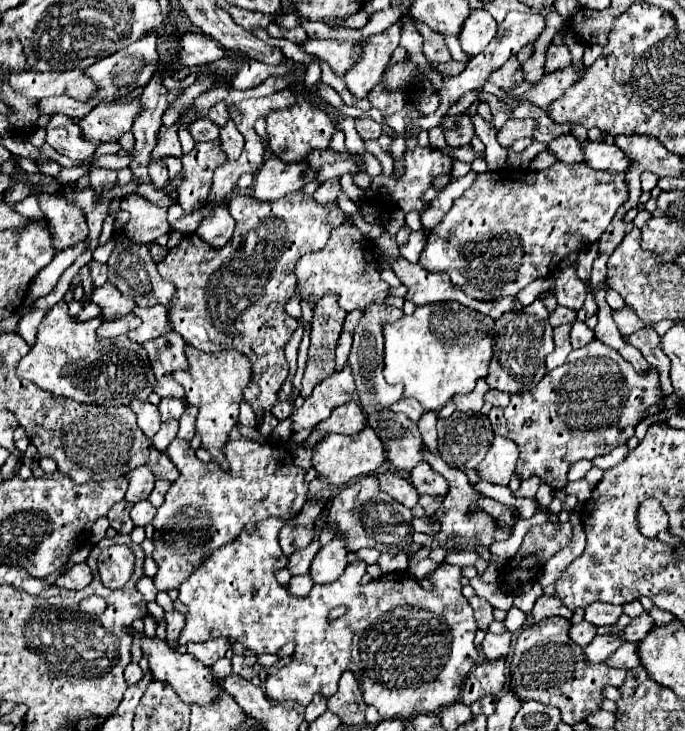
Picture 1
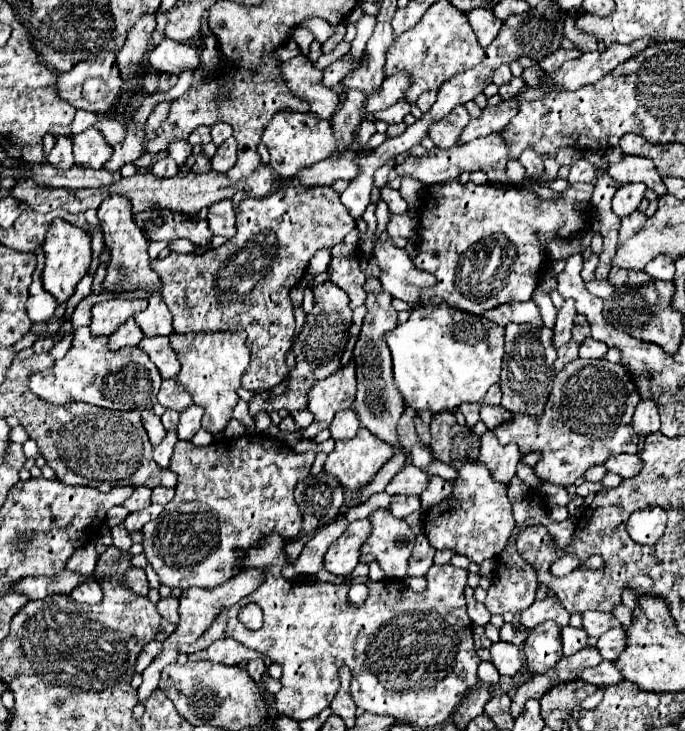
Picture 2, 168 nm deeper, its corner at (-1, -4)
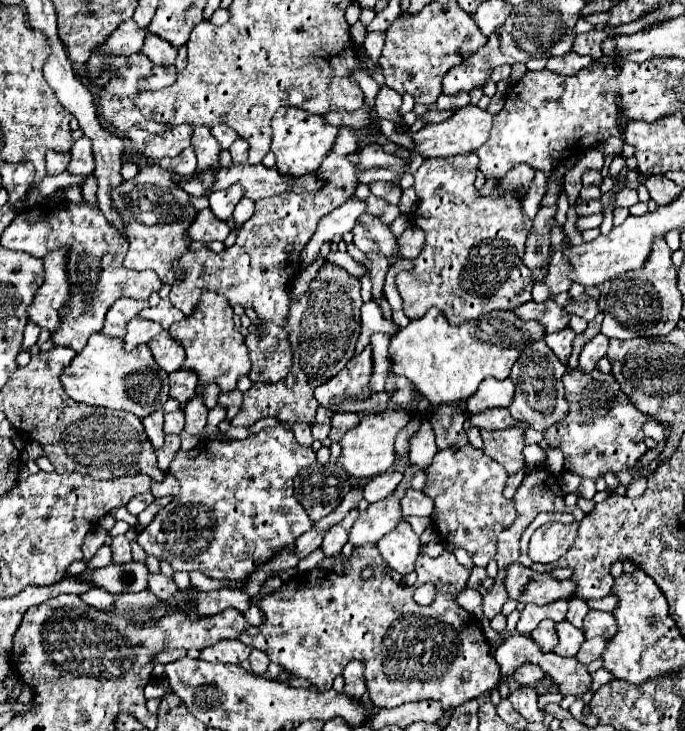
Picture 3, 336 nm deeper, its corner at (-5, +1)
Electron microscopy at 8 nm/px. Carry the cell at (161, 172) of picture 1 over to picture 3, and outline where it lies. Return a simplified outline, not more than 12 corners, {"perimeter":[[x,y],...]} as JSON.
{"perimeter":[[191,147],[177,157],[159,161],[169,173],[191,175],[197,159]]}

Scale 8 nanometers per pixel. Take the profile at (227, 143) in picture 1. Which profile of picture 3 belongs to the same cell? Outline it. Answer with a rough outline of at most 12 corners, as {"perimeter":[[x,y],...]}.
{"perimeter":[[235,139],[229,147],[233,163],[247,161],[247,141]]}

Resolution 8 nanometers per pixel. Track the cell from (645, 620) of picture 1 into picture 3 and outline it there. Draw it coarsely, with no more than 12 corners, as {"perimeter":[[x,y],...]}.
{"perimeter":[[587,639],[577,659],[589,665],[605,653],[609,639]]}

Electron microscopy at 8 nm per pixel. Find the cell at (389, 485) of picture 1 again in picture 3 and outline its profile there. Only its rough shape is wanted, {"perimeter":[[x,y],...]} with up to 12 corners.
{"perimeter":[[409,489],[401,499],[401,513],[429,517],[433,501]]}

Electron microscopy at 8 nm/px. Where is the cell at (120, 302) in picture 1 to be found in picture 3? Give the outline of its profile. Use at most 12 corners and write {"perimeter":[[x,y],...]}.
{"perimeter":[[117,299],[107,311],[103,333],[123,337],[127,323],[147,301]]}

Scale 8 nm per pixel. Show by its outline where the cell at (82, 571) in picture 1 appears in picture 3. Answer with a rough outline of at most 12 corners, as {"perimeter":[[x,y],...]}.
{"perimeter":[[91,587],[81,595],[87,605],[111,613],[115,595]]}

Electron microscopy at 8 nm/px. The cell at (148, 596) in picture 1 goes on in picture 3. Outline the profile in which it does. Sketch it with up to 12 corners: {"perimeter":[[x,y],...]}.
{"perimeter":[[109,563],[75,575],[111,593],[149,585],[145,563]]}

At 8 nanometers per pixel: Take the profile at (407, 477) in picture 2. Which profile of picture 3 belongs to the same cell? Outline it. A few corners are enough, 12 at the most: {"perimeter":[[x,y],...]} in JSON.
{"perimeter":[[385,471],[363,487],[369,503],[389,497],[403,473]]}

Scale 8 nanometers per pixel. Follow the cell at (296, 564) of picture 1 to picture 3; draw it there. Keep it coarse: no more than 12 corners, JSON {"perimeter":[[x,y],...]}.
{"perimeter":[[353,509],[327,531],[321,551],[333,557],[347,543],[347,533],[359,511]]}

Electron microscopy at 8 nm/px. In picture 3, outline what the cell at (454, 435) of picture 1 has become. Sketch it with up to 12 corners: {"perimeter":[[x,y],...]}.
{"perimeter":[[459,405],[431,411],[437,449],[467,445]]}

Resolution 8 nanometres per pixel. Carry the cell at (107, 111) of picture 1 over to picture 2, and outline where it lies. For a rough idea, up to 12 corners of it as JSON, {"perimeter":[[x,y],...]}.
{"perimeter":[[95,128],[73,134],[75,166],[99,170],[111,146]]}

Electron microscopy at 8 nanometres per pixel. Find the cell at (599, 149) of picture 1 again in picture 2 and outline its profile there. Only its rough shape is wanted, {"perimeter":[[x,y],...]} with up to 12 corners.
{"perimeter":[[623,156],[609,166],[617,182],[643,182],[659,198],[667,194],[649,158]]}

